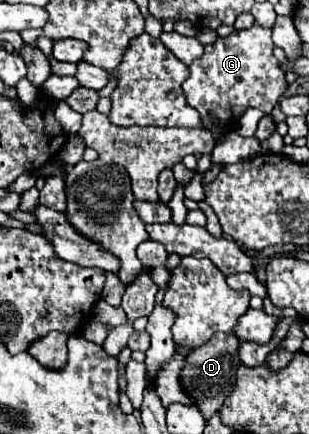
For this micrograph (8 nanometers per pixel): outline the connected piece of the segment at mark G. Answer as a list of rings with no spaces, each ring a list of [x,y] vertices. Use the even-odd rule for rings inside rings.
[[[254,22],[248,30],[234,30],[226,38],[218,36],[216,42],[208,44],[204,54],[196,62],[190,64],[190,68],[188,68],[190,76],[182,82],[182,90],[184,90],[186,102],[194,110],[198,110],[198,114],[202,118],[202,128],[212,130],[212,122],[216,120],[218,126],[222,126],[224,130],[234,130],[238,118],[244,114],[246,108],[258,108],[264,114],[270,114],[274,110],[274,106],[286,92],[288,82],[286,82],[286,72],[280,68],[280,62],[272,54],[274,42],[272,42],[270,34],[272,34],[272,28],[262,28],[258,22]]]

